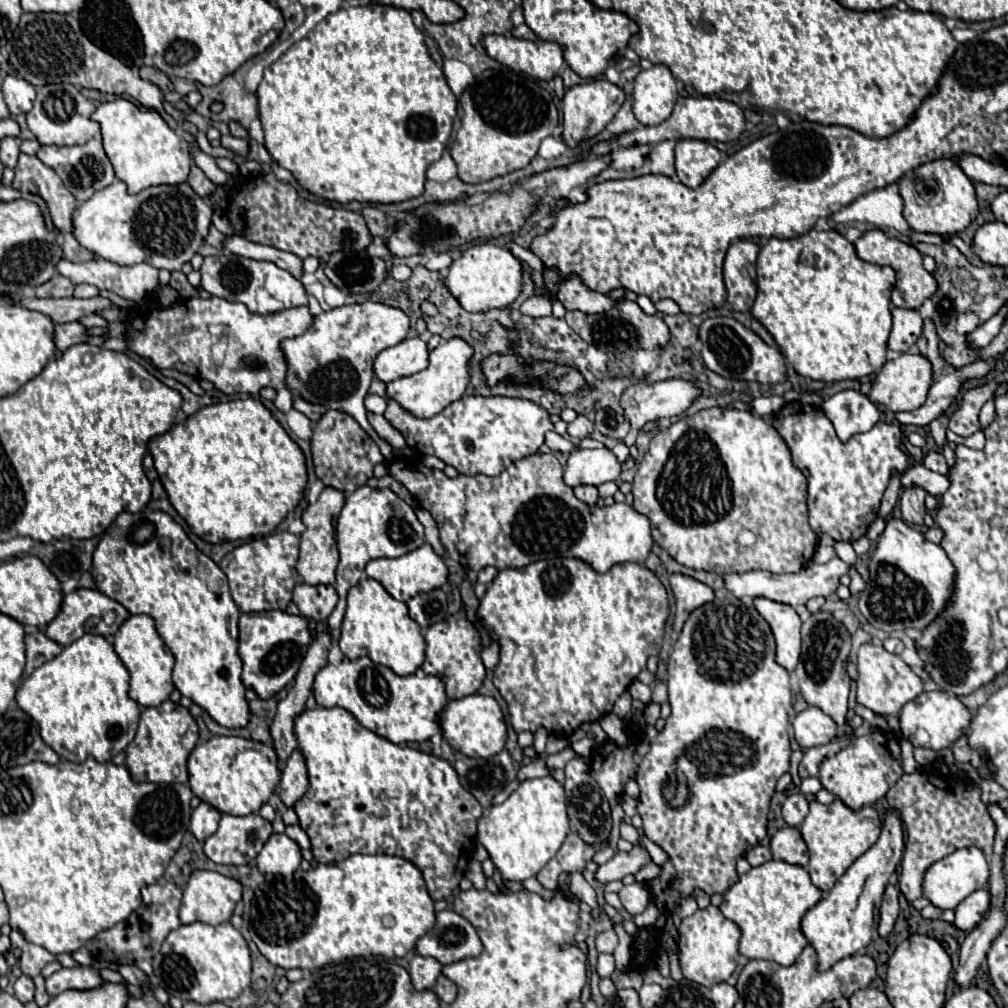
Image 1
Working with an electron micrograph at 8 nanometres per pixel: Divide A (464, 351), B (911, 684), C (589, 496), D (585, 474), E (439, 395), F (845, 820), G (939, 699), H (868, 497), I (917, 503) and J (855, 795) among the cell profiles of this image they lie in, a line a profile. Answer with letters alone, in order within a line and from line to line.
A E
B
C
D
F
G
H
I
J

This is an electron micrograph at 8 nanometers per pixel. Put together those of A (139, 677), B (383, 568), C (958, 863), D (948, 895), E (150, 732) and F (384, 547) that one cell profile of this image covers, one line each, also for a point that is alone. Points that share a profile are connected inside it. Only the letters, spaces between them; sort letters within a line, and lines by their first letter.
A
B
C D
E
F

